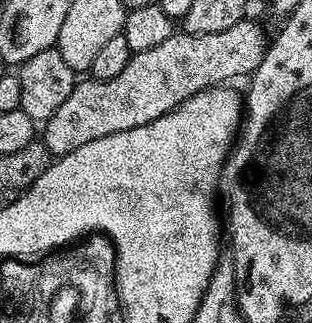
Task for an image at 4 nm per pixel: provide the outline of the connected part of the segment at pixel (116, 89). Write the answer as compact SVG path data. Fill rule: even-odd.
M243 21L232 25L232 29L220 29L220 33L196 33L188 35L176 33L164 41L164 45L156 45L156 49L146 49L144 53L131 54L128 65L124 65L117 77L111 79L95 79L86 77L83 81L75 82L72 93L52 113L52 117L46 120L44 130L41 132L41 142L46 144L51 156L67 155L80 145L88 145L88 141L96 141L96 137L108 137L112 133L120 133L128 129L136 129L140 125L148 125L160 117L164 117L169 111L175 111L177 107L190 95L206 91L210 87L229 84L229 79L249 77L260 65L260 61L266 55L268 35L258 28L254 21Z

